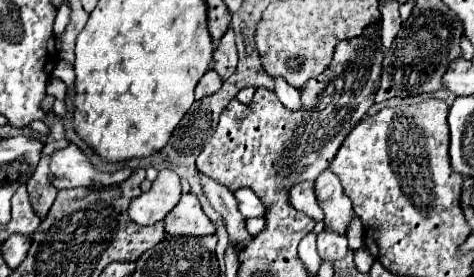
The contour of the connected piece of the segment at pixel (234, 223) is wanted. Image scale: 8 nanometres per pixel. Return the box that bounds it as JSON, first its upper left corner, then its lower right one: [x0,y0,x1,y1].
[198,171,250,247]

